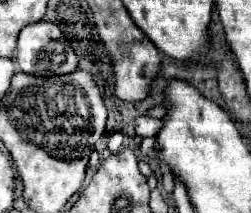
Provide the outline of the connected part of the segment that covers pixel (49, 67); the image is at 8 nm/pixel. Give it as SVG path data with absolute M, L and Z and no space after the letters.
M42 20L36 24L28 24L20 30L16 62L20 72L32 74L32 76L60 76L60 74L70 74L78 68L78 56L72 50L70 42L64 38L62 30L56 24L42 22Z

